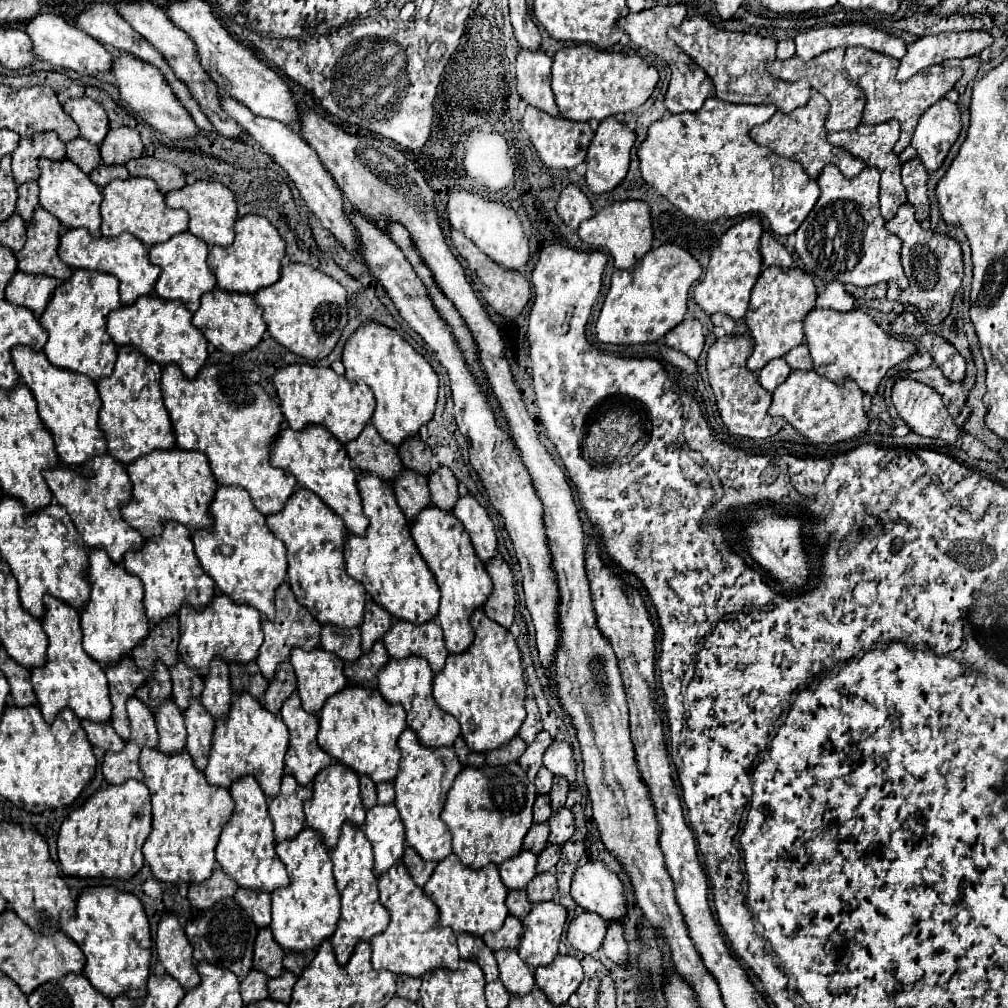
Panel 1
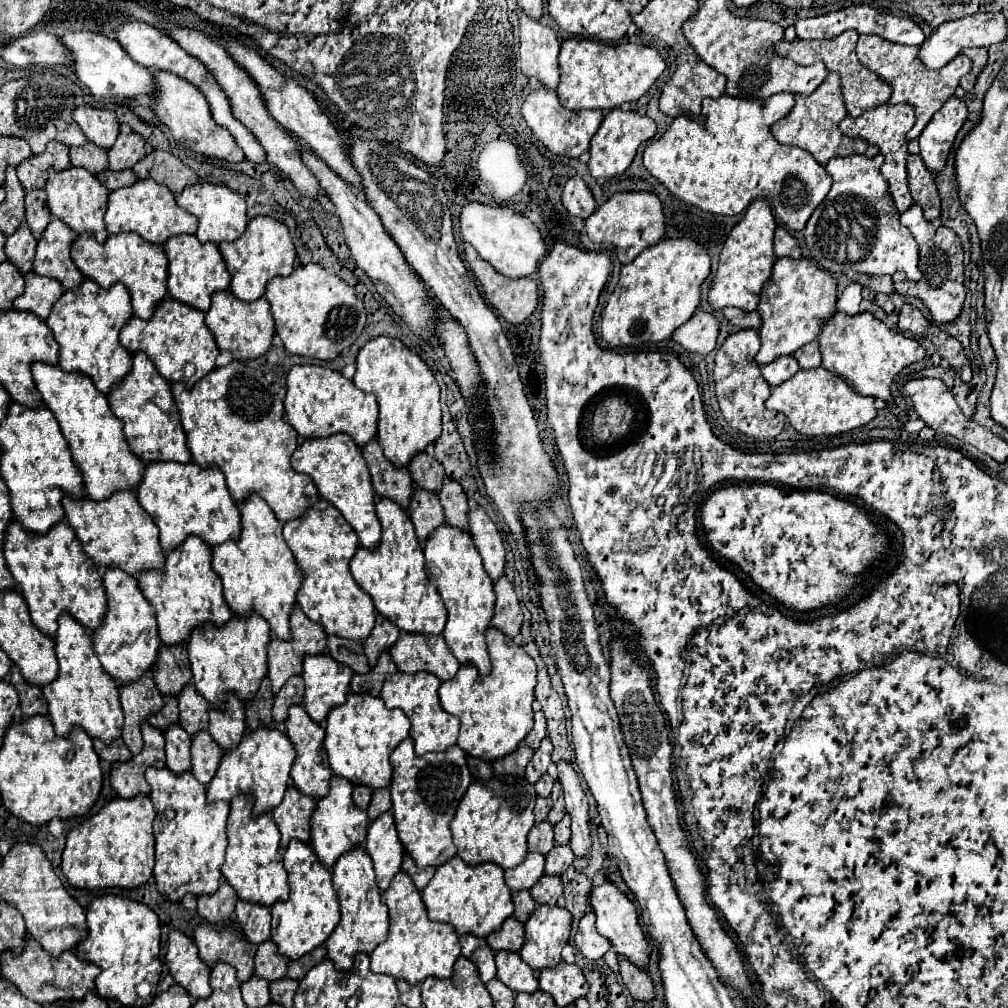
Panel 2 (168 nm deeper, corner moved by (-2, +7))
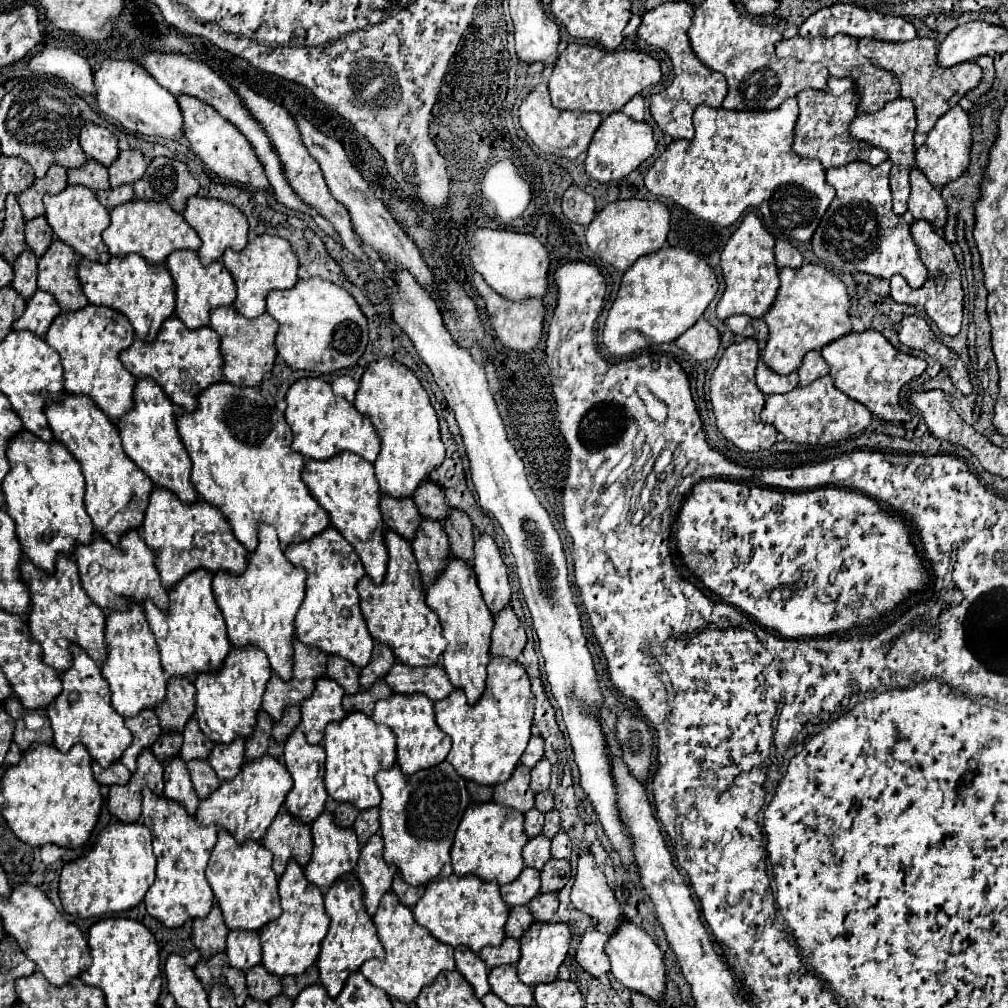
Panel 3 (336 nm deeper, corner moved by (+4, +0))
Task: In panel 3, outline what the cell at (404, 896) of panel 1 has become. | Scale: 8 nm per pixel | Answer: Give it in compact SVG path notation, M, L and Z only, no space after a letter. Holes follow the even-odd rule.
M386 892L380 900L380 908L374 914L374 924L384 946L384 958L372 958L362 964L360 972L378 988L382 988L390 998L412 1002L420 994L422 986L432 984L436 976L444 970L454 970L454 948L438 942L426 928L418 926L412 910L400 904L394 892Z

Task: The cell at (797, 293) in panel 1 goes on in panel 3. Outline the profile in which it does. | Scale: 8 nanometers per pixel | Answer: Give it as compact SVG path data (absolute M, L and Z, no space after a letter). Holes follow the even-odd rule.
M804 264L798 270L780 268L780 288L774 304L764 314L768 326L768 340L760 352L762 362L776 374L794 372L804 354L810 350L820 350L828 342L844 336L852 330L850 318L850 296L842 280L818 264Z

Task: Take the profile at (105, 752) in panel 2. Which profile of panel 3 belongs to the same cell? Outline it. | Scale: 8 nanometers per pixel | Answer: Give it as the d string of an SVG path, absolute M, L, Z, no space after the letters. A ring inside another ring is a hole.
M94 760L92 772L100 784L108 784L108 786L126 784L130 780L130 770L120 760L116 760L116 764L110 764L110 768L100 768L100 764Z

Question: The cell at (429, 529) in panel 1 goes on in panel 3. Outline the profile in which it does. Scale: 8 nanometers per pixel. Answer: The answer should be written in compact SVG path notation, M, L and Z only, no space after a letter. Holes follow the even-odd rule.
M456 556L446 560L444 570L426 588L426 604L438 614L442 624L442 634L448 646L442 654L442 668L446 670L454 688L462 688L468 702L474 704L486 682L486 666L490 662L490 632L494 628L494 616L486 608L482 594L478 592L478 580L474 580L474 568Z

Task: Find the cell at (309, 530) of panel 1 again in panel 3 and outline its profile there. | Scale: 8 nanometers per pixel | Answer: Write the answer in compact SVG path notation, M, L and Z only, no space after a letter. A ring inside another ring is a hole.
M330 526L324 528L320 536L298 544L288 544L284 554L294 566L304 568L308 574L306 596L296 614L296 638L304 644L320 648L322 652L338 654L350 660L354 666L366 666L370 662L374 640L360 612L356 582L366 572L358 554L354 552L354 546L336 528Z

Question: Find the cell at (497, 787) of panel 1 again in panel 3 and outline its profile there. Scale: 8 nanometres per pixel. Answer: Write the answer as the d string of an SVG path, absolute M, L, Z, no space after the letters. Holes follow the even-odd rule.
M474 802L470 804L470 808L466 808L450 850L454 874L474 874L482 880L496 880L498 884L516 880L524 868L522 848L526 842L528 836L524 832L522 812L496 802Z

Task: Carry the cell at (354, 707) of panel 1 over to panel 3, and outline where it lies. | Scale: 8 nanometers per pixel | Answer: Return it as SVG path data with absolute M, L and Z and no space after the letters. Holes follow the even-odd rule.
M350 712L344 720L330 722L326 726L324 750L326 750L324 784L326 784L328 796L338 802L352 802L360 810L378 806L380 792L374 776L378 770L390 768L390 764L396 762L394 732L382 724L376 724L370 716L362 712Z

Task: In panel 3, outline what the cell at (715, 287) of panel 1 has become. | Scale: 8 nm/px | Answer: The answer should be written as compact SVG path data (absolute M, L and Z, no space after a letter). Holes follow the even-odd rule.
M748 212L738 230L730 236L728 244L722 250L720 268L726 282L726 290L716 306L720 320L734 314L748 314L752 318L762 318L772 306L778 292L778 268L774 264L774 236L762 226L760 218L754 212Z

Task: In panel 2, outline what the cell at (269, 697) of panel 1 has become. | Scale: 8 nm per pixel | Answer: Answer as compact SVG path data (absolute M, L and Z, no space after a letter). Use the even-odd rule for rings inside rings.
M292 677L290 681L286 681L286 685L280 689L280 693L274 699L274 721L286 721L288 719L288 709L292 705L302 705L304 699L304 683L302 677Z

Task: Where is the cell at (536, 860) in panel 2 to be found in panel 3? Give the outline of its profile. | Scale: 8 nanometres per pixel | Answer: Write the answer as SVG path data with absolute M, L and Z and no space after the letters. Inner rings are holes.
M524 868L514 882L502 884L500 892L508 906L526 906L540 892L540 872L536 868Z

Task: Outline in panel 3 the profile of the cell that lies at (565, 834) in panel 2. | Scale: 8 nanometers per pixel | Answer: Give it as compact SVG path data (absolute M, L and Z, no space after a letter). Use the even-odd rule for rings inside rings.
M558 832L554 838L552 838L552 856L554 858L564 858L568 860L572 854L572 848L570 848L570 838L566 832Z

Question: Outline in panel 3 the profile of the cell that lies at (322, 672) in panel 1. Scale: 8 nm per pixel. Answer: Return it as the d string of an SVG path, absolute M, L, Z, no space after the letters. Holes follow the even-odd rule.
M330 678L316 680L316 688L310 698L306 698L302 708L302 722L300 730L304 732L310 744L318 744L324 738L324 728L328 722L342 720L346 712L342 710L342 696L344 690Z

